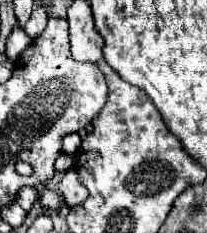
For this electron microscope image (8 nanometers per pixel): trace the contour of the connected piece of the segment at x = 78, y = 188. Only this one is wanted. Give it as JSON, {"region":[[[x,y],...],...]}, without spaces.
{"region":[[[69,168],[69,170],[65,172],[63,180],[59,182],[59,192],[61,192],[61,196],[65,198],[65,204],[67,204],[69,208],[81,204],[81,202],[87,198],[87,194],[89,194],[87,188],[81,184],[75,168]]]}

